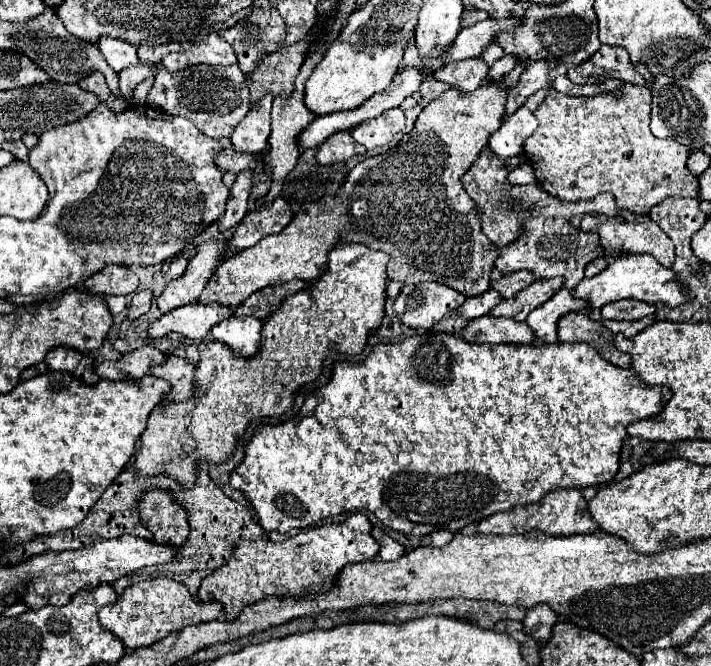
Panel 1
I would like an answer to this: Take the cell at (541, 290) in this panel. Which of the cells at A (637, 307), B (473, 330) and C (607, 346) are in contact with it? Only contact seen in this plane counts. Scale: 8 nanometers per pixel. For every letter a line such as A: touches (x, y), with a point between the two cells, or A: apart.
A: apart
B: touches (507, 317)
C: apart

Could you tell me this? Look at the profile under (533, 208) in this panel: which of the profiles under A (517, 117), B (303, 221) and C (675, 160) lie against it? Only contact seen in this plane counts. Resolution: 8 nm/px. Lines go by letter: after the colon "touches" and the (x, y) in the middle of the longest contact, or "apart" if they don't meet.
A: touches (496, 154)
B: touches (474, 202)
C: touches (616, 206)

